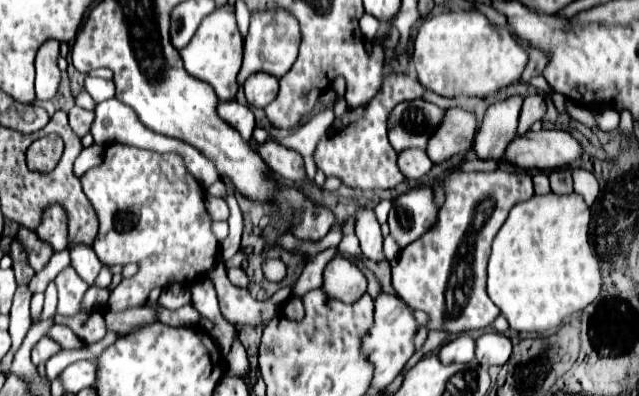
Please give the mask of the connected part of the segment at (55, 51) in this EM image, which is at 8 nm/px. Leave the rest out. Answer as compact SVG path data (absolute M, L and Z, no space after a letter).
M55 39L45 41L37 51L35 93L37 93L39 101L49 101L57 93L57 85L61 79L61 71L57 67L57 57L59 57L59 41L55 41Z

